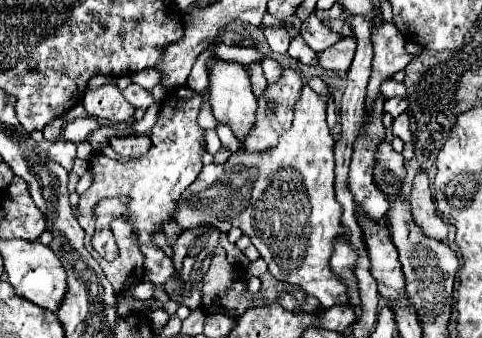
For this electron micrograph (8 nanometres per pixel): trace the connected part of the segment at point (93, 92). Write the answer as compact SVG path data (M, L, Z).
M115 83L101 85L97 89L87 89L83 95L83 107L89 115L107 119L109 123L127 123L133 117L133 105L125 101L121 89Z

